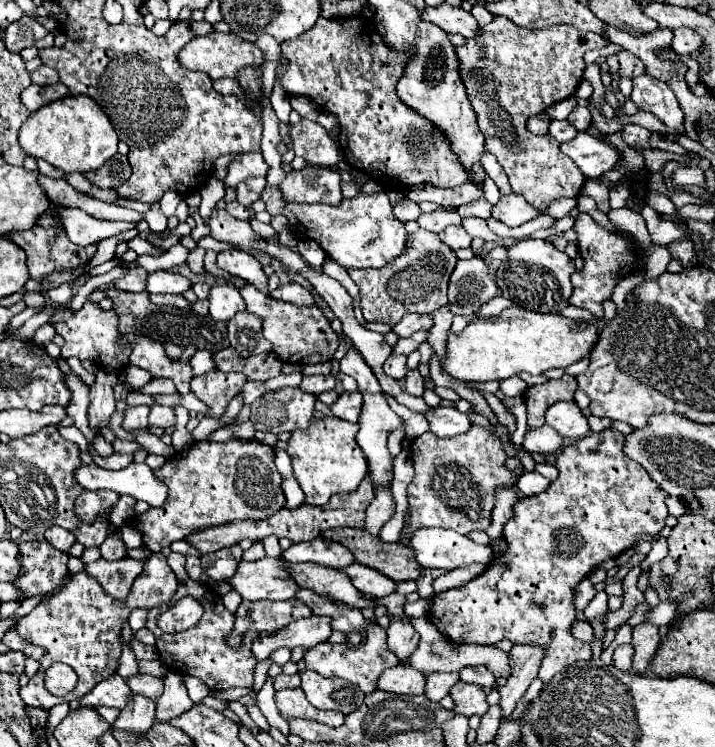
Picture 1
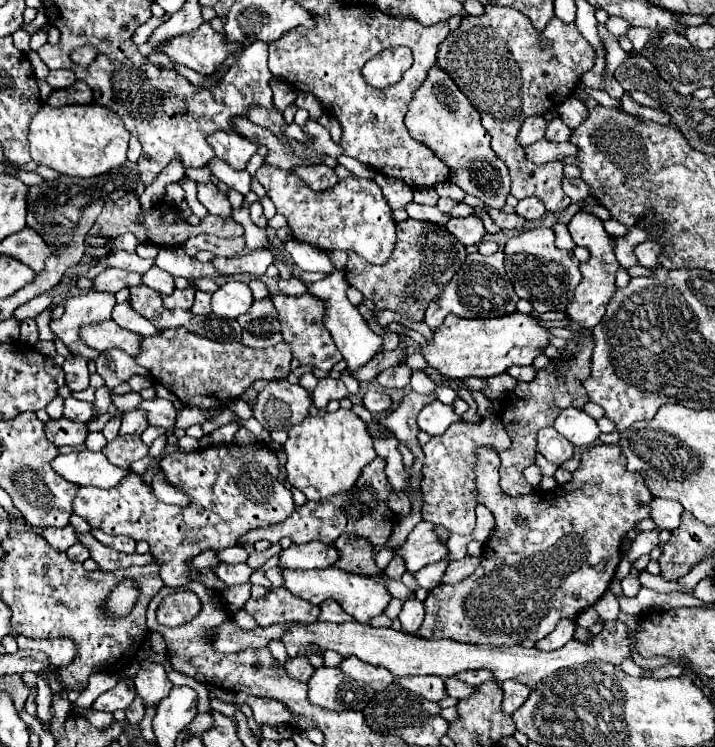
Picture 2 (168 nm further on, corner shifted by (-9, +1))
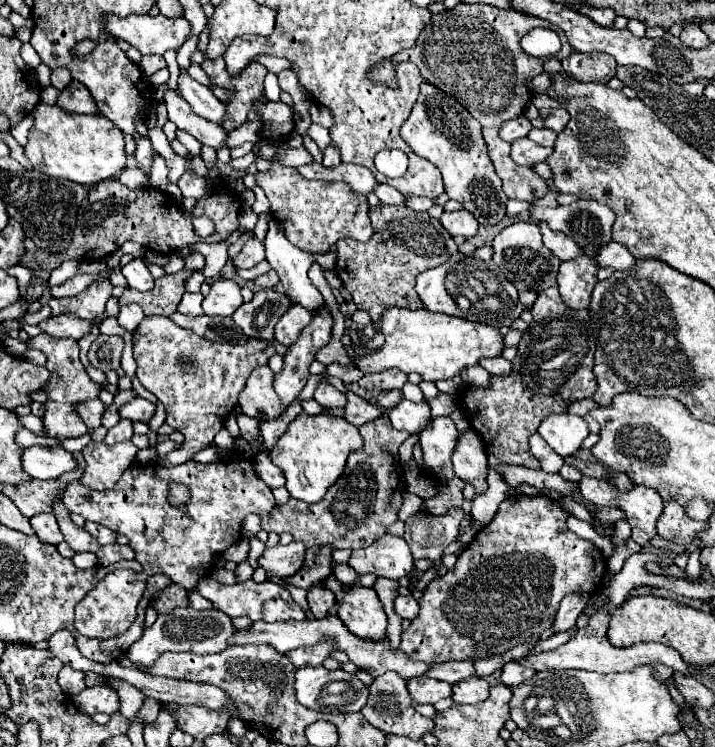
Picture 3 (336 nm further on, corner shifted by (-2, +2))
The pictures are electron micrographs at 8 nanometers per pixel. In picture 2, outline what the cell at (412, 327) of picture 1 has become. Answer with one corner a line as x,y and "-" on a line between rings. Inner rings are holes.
478,252
468,254
466,262
454,274
452,282
434,302
430,302
424,316
424,324
436,330
436,326
440,326
448,314
456,314
460,318
494,318
512,314
516,310
518,300
520,298
516,296
512,282
504,272
504,252
496,252
492,256
482,256

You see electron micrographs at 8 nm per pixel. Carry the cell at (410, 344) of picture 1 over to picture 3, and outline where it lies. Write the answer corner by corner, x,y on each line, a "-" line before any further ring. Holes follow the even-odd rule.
327,365
325,369
327,375
333,375
333,377
339,377
345,385
351,385
351,383
357,383
363,375
353,367
353,365

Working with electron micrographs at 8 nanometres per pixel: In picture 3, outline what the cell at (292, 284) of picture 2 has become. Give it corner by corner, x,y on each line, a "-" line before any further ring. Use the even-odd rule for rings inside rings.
269,271
267,275
257,277
253,283
255,283
257,287
267,287
267,289
273,289
273,287
279,283
279,277
277,277
277,273
275,273
275,271

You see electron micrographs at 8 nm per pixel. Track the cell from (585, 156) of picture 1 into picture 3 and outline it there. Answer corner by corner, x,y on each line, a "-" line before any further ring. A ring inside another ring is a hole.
527,137
517,139
517,141
511,143
511,159
517,165
523,165
523,167
529,167
529,165
535,165
535,163
545,161
549,157
549,153
553,153
553,149
541,147
541,145
533,143

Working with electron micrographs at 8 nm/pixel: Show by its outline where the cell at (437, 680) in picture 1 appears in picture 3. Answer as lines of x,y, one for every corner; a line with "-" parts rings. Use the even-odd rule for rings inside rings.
469,677
469,681
459,681
453,685
453,701
455,703
481,703
489,697
491,685
481,677

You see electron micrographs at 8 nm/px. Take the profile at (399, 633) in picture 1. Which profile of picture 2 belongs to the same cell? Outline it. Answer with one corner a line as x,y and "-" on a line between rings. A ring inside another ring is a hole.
414,598
414,600
404,602
402,612
400,612
400,616
398,616
398,620
400,620
400,624
402,624
402,632
406,632
406,634
416,634
416,632
420,630
422,622
424,622
424,614
426,614
426,610
424,610
424,604
422,604
420,600

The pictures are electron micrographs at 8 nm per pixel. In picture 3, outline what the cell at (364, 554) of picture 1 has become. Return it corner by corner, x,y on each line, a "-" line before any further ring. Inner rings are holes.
313,547
307,549
305,555
305,569
295,573
293,577
285,579
289,585
309,589
309,585
317,585
319,581
325,581
325,577
331,575
331,547

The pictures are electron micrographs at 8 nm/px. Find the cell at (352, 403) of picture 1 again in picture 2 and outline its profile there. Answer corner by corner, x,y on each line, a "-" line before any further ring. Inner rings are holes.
370,390
364,394
362,398
362,404
366,410
370,410
372,414
378,414
382,410
388,410
392,406
392,400
386,392
380,392
380,390

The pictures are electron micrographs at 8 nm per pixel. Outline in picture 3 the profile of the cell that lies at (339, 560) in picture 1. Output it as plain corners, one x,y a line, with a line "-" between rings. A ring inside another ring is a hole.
289,543
289,545
275,545
267,547
263,555
257,559
257,565
267,571
267,577
289,577
295,575
305,561
305,547
303,543

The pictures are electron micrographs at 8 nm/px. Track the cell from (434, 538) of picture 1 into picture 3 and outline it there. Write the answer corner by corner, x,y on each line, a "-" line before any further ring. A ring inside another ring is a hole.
383,535
369,547
353,549
347,565
359,575
371,573
375,577
401,579
411,571
413,557
403,537

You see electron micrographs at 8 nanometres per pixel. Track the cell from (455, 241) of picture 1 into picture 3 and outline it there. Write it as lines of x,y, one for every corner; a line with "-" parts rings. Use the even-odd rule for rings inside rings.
461,209
461,211
451,211
451,213
443,213
443,215
439,217
439,221
441,221
441,225
443,225
453,237
457,237
457,235
473,237
473,235
477,233
477,227
479,227
479,223
475,221
475,217
473,217
469,211
465,211
465,209

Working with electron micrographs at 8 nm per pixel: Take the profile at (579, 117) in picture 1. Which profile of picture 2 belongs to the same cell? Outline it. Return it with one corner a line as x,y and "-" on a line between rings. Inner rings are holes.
570,96
566,98
560,106
558,106
558,114
562,118
562,122
568,126
568,128
576,128
580,126
580,122
584,122
584,118
588,118
588,108
582,100

